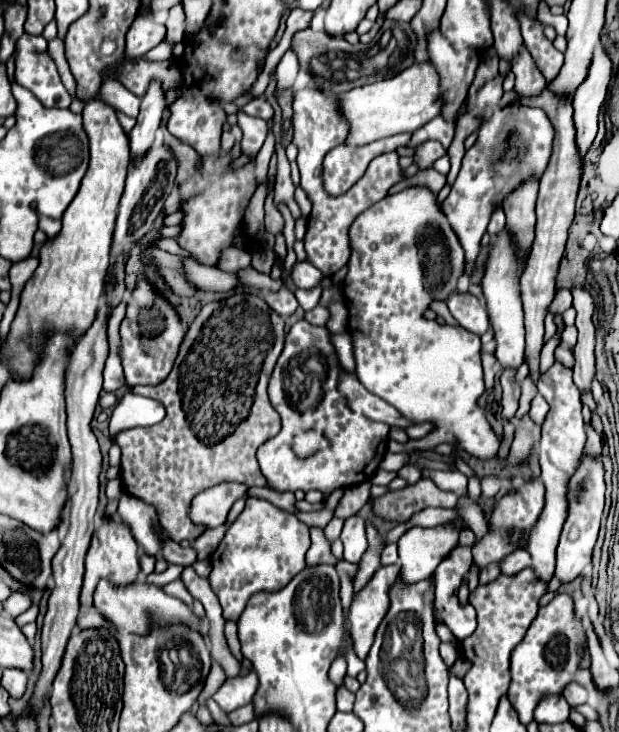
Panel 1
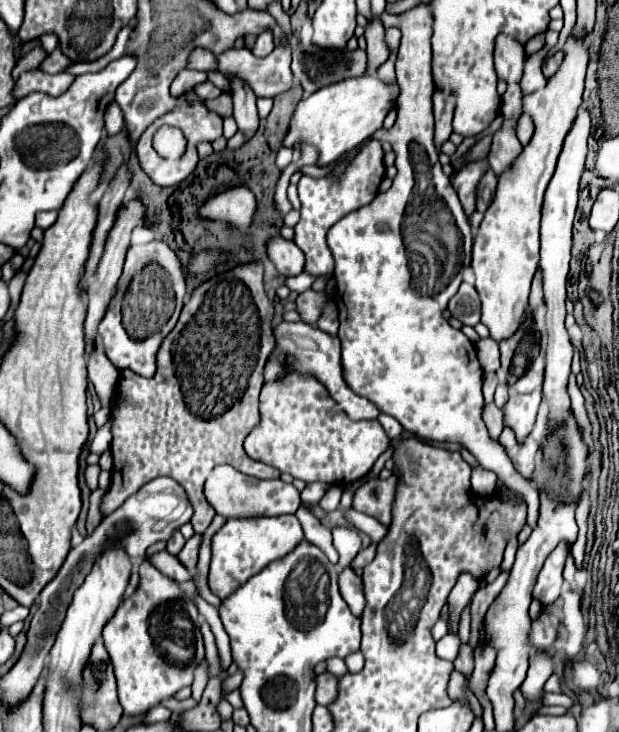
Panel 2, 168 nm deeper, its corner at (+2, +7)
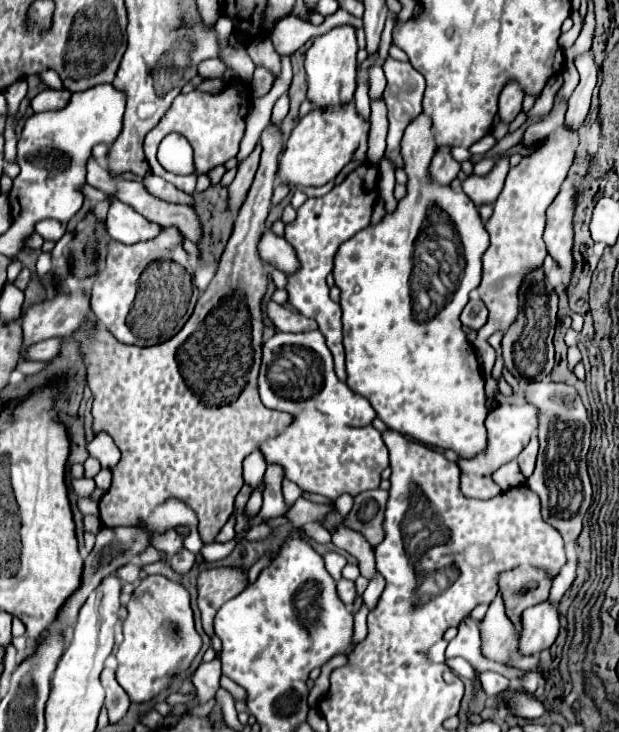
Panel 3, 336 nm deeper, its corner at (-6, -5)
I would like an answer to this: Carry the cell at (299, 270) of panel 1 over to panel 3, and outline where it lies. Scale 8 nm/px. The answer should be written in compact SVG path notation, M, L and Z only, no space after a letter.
M263 230L263 236L259 240L259 258L265 264L271 264L271 268L277 268L285 274L291 274L299 268L299 260L293 248L271 230Z

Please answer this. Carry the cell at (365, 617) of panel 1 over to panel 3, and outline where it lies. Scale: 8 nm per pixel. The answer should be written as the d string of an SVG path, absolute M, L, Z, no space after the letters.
M341 578L341 580L337 582L337 594L339 594L339 598L343 600L343 604L345 604L347 608L351 608L351 604L353 604L353 600L355 600L355 596L357 596L355 584L353 584L351 580Z

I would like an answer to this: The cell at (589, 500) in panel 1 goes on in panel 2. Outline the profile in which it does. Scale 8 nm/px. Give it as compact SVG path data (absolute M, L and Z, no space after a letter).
M559 542L559 546L545 560L545 566L537 578L535 588L533 588L533 596L539 598L543 606L553 604L561 594L563 568L565 568L569 550L571 550L571 542Z

